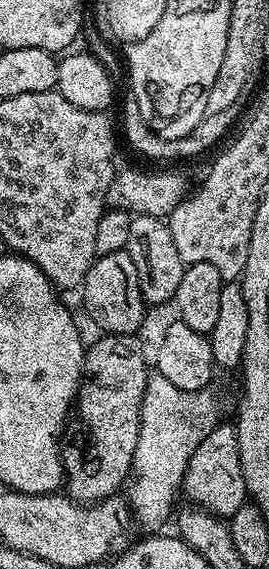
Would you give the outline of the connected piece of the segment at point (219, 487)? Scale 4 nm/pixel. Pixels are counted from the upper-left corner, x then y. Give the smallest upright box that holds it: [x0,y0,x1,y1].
[184,422,248,517]

